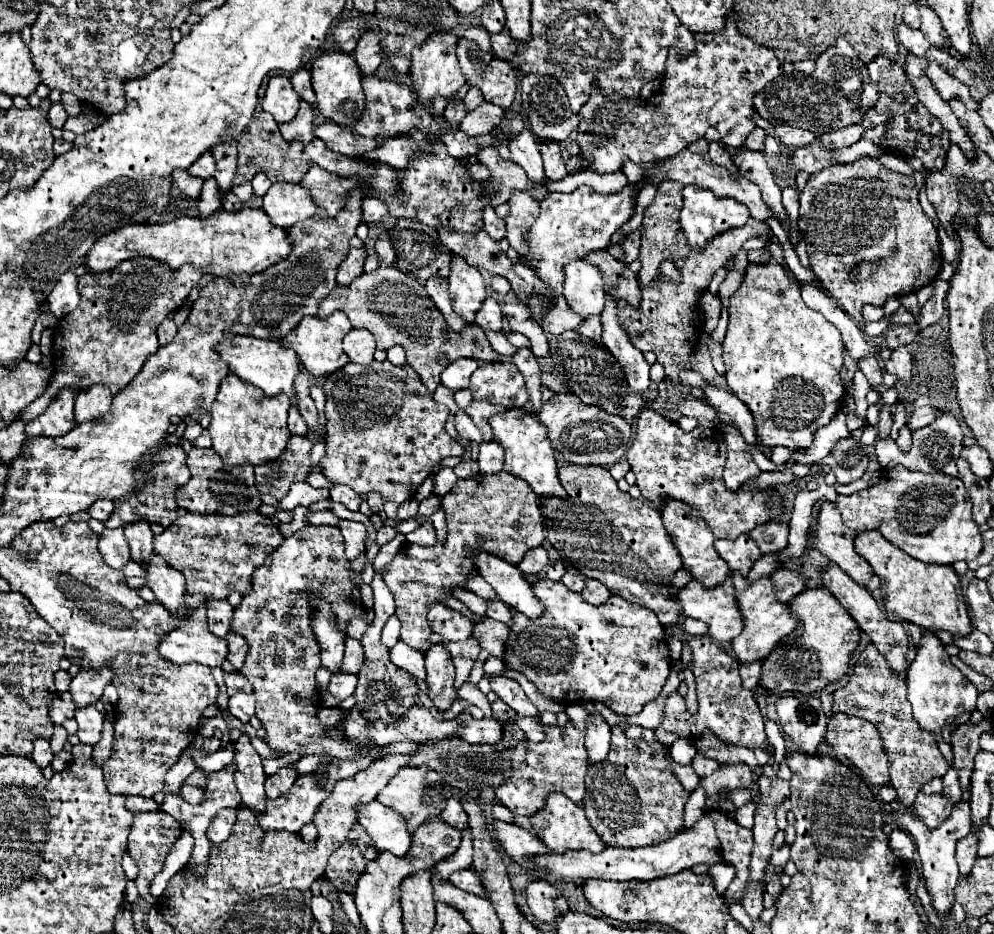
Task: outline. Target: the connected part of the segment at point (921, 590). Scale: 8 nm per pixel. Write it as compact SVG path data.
M876 530L858 534L856 544L858 554L868 560L874 574L882 580L884 592L888 596L888 614L894 620L914 622L924 630L946 630L952 636L968 636L972 632L972 622L962 596L960 578L952 566L932 566L914 560L900 548L892 546Z

